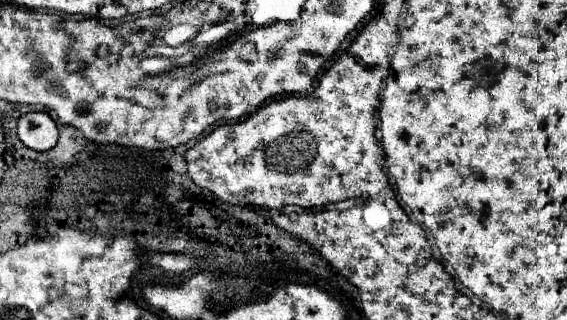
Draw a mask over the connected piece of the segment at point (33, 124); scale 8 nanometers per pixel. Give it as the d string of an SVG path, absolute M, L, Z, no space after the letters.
M46 112L26 114L18 120L18 136L20 140L38 152L50 150L58 142L58 128L56 122Z

